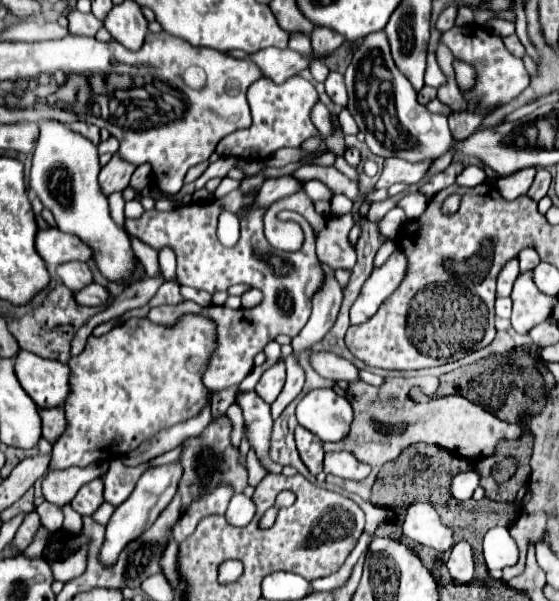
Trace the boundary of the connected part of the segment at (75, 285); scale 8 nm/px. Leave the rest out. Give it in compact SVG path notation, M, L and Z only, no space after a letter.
M70 262L70 264L62 264L58 270L58 276L62 278L64 286L68 286L70 290L78 292L84 286L88 286L92 282L92 270L88 264L82 262Z

